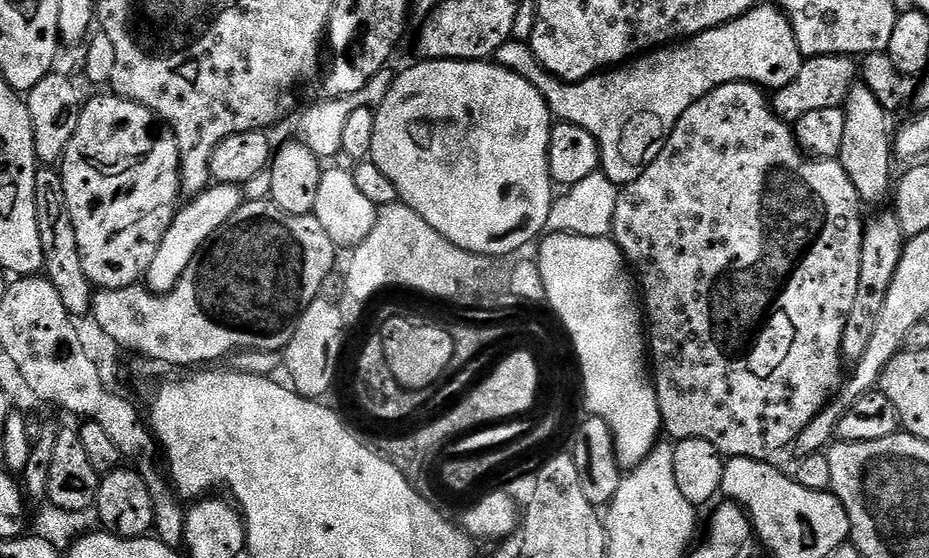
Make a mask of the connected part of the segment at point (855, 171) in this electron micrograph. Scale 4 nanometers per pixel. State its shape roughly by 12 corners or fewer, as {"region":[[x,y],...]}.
{"region":[[862,82],[843,110],[838,157],[865,205],[894,184],[890,113]]}

